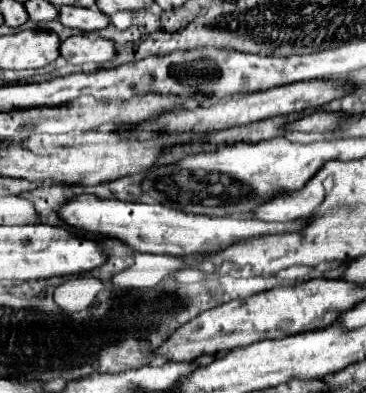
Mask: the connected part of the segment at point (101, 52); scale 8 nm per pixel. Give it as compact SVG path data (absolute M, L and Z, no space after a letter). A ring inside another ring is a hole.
M72 35L60 43L60 55L72 63L72 65L82 65L82 63L108 63L112 61L114 47L112 41L96 37L96 35Z

